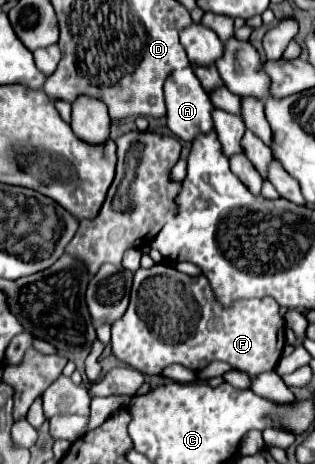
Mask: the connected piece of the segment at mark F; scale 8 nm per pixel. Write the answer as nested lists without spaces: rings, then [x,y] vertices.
[[[158,263],[150,269],[138,269],[134,273],[134,285],[130,293],[130,305],[124,313],[122,319],[112,323],[112,339],[110,339],[110,349],[116,359],[122,363],[136,367],[138,371],[146,375],[158,375],[164,367],[178,363],[184,365],[186,369],[200,371],[204,369],[210,361],[226,361],[234,369],[244,371],[248,375],[258,375],[264,371],[272,371],[278,365],[278,359],[282,357],[284,349],[284,319],[278,313],[276,301],[272,297],[262,297],[262,299],[244,299],[236,301],[230,307],[224,307],[210,283],[200,275],[200,277],[190,277],[180,271],[176,271],[172,265]]]

